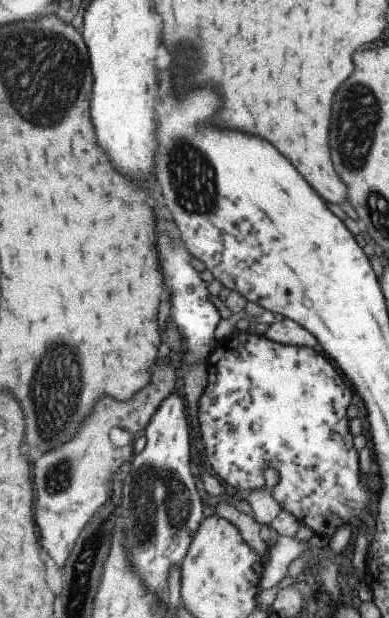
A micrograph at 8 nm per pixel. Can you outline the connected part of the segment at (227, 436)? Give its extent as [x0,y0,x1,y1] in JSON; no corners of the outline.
[197,330,371,540]

